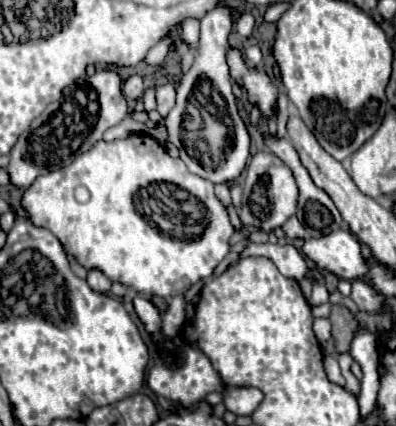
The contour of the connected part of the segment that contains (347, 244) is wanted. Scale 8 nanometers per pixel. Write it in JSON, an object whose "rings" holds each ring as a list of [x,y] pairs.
{"rings":[[[335,230],[321,238],[307,238],[301,250],[319,270],[327,270],[337,278],[355,280],[365,276],[369,270],[361,256],[359,242],[347,230]]]}

